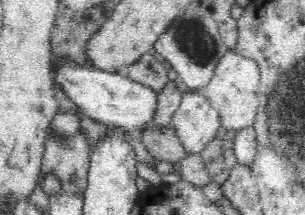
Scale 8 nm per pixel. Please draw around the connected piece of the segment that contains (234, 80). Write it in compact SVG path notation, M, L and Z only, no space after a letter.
M229 48L219 58L218 64L215 64L213 75L201 92L220 114L221 125L236 132L254 122L254 116L258 112L258 94L256 94L258 90L256 89L260 84L261 70L259 64L253 58Z

